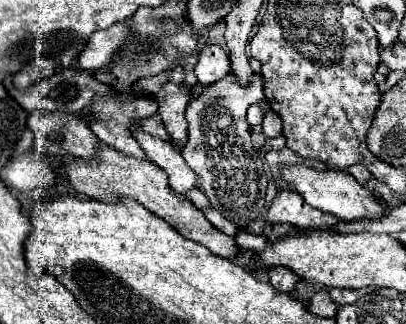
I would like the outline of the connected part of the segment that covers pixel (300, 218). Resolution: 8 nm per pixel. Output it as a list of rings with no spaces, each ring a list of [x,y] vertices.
[[[280,189],[278,195],[268,205],[268,211],[264,215],[266,223],[288,223],[296,229],[328,229],[336,225],[336,217],[328,215],[324,211],[318,211],[304,203],[302,195],[294,189]]]

